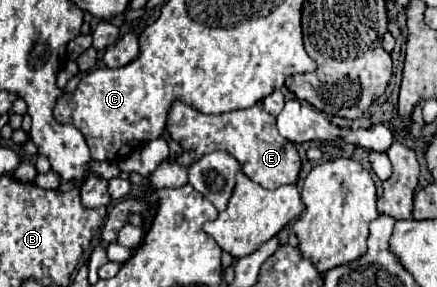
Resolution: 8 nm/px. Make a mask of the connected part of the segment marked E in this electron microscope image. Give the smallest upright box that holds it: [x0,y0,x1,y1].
[168,102,300,188]

